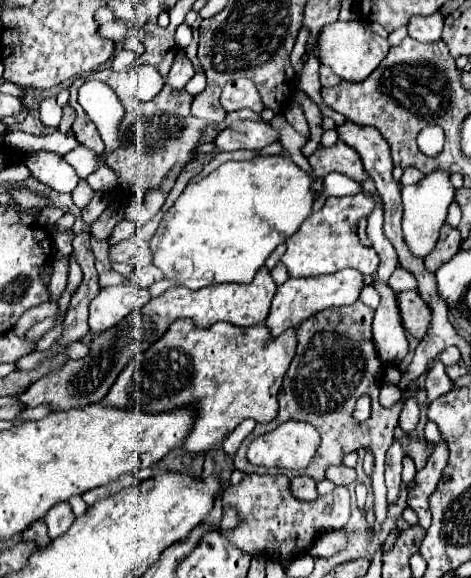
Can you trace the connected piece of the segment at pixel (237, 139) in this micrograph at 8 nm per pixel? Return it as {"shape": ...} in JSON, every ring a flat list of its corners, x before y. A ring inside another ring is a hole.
{"shape":[[237,120,215,138,215,146,223,152,231,152,231,150,239,150,239,148,261,150,277,140,279,140,279,130,273,128,271,122]]}

